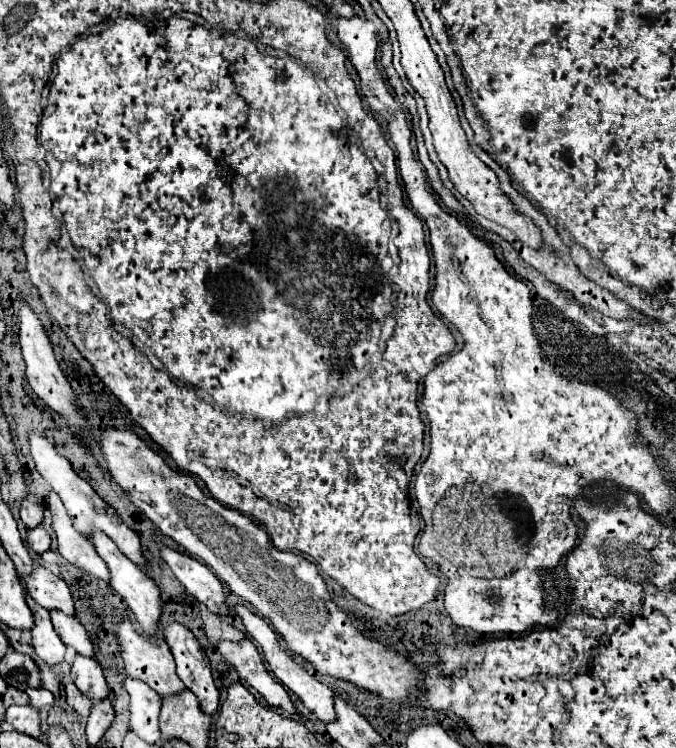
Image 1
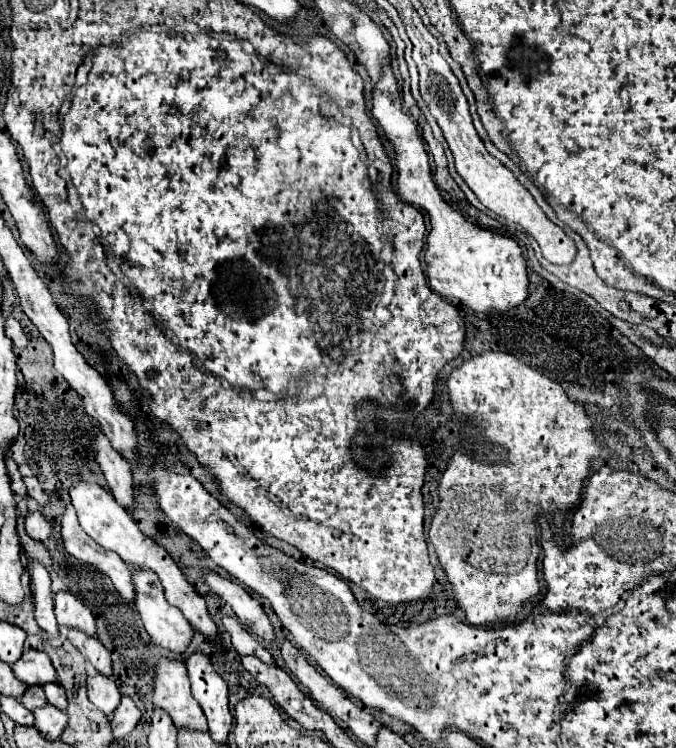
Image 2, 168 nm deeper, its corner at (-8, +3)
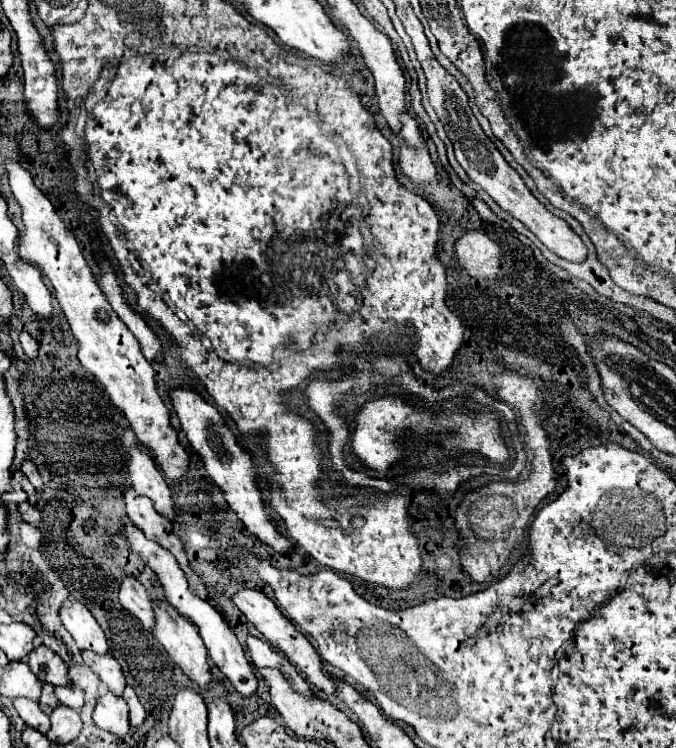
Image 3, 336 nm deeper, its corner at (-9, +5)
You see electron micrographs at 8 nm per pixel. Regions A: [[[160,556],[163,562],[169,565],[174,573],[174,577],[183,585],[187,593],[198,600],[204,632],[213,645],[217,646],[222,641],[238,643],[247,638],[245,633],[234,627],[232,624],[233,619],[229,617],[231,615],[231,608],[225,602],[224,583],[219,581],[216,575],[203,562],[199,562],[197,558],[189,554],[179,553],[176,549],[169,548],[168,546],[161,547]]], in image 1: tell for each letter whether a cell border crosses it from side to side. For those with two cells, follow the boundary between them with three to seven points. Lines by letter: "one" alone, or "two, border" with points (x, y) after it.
A: two, border (199, 603), (213, 613), (228, 617)

